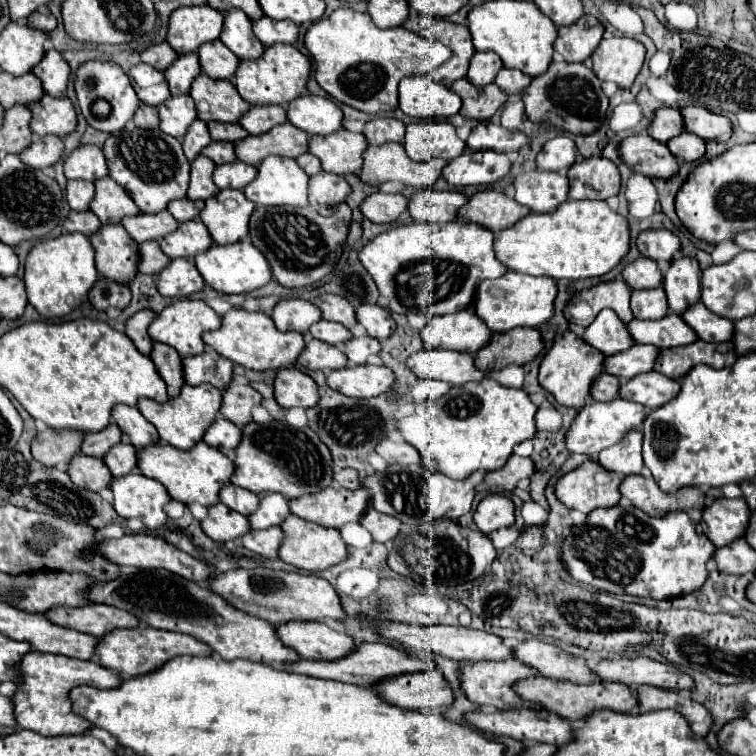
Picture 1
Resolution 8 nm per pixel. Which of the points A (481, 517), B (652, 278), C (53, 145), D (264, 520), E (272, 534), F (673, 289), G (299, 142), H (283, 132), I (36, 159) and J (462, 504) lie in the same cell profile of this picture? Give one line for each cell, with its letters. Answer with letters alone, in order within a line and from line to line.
A
B
C I
D
E
F
G H
J

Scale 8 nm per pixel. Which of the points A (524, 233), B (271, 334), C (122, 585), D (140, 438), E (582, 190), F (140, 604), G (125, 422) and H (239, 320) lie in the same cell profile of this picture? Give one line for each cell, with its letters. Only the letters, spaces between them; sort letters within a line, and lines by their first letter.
A
B H
C F
D G
E

